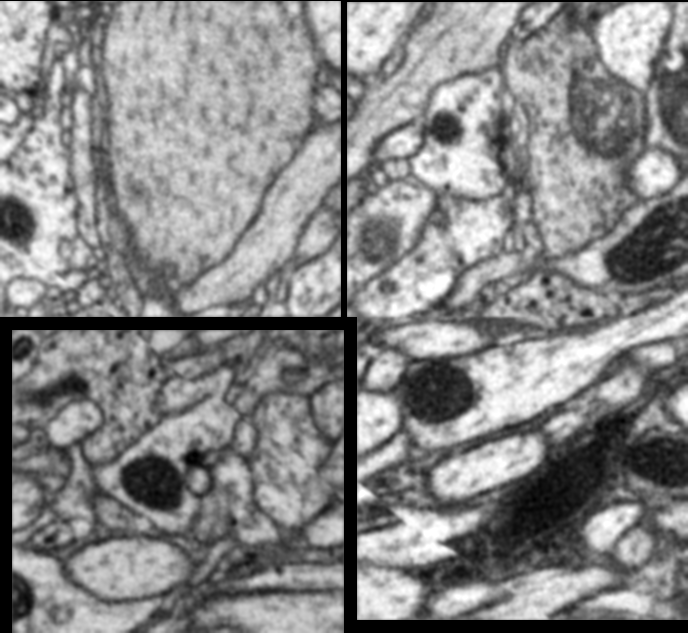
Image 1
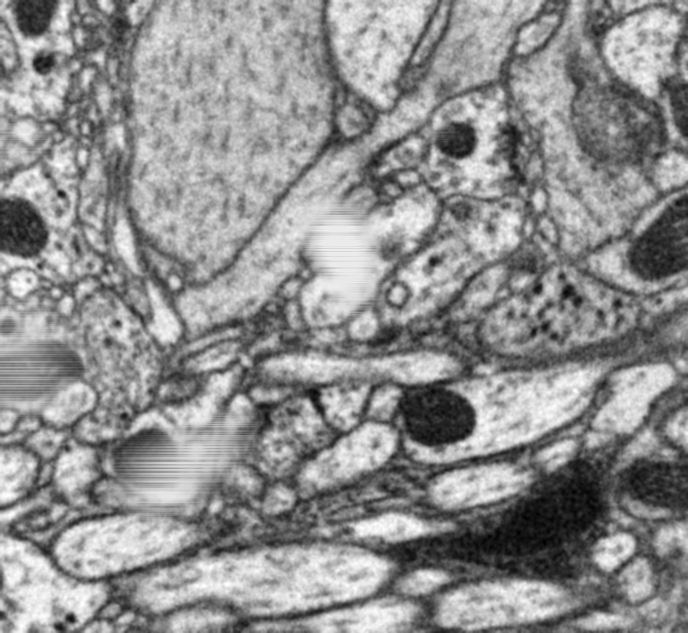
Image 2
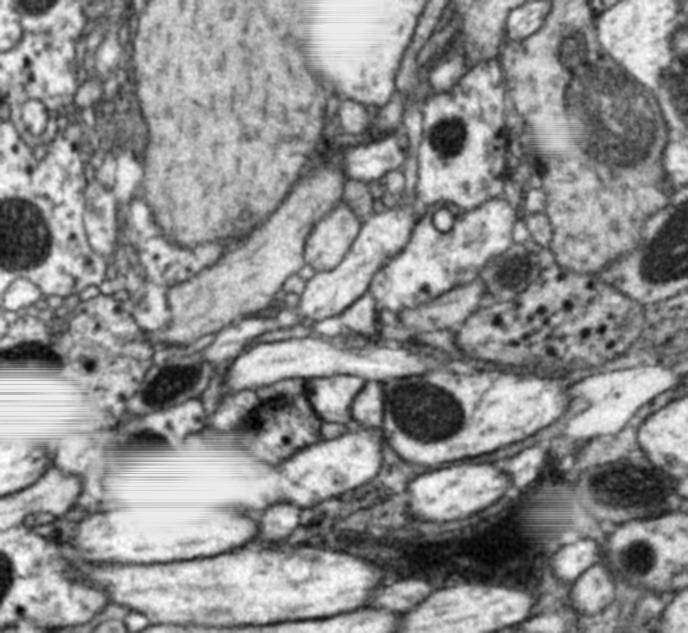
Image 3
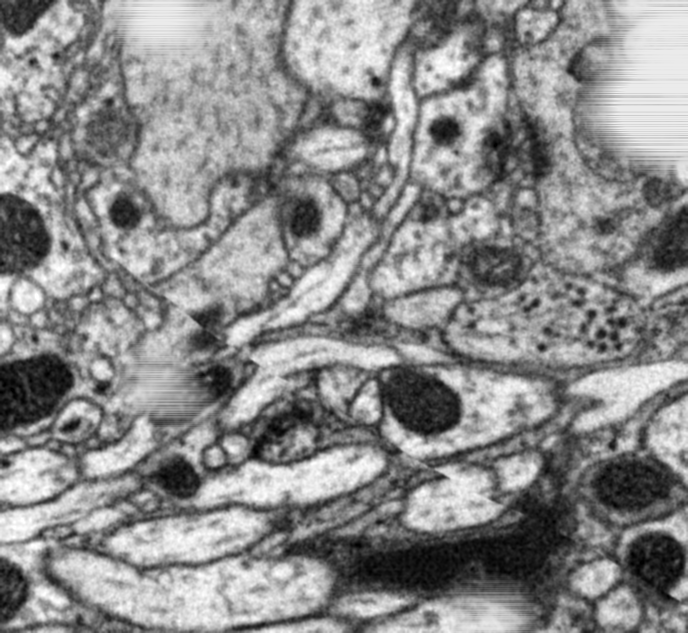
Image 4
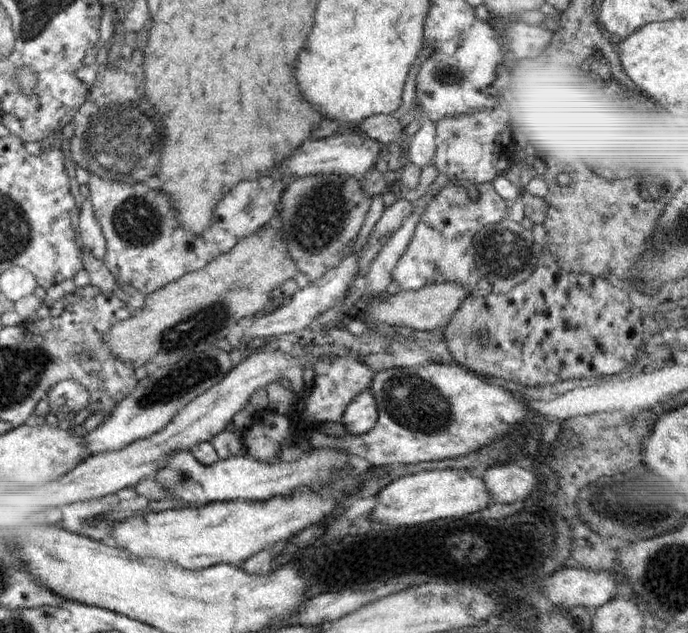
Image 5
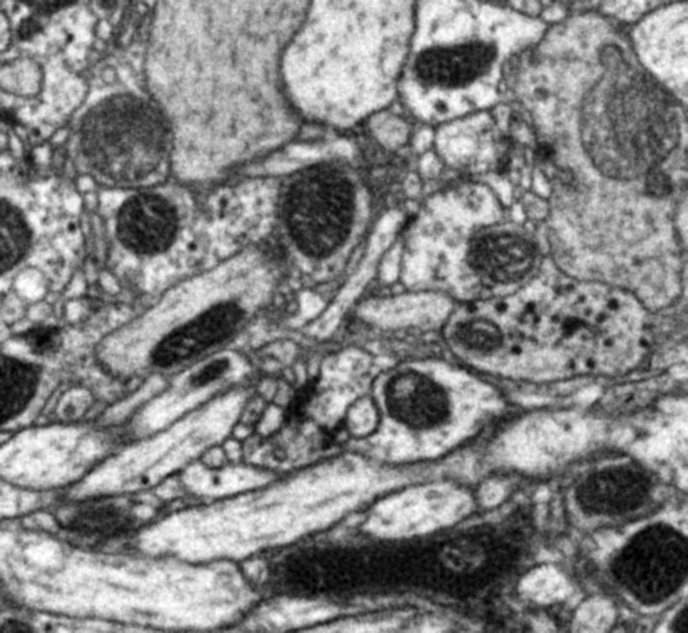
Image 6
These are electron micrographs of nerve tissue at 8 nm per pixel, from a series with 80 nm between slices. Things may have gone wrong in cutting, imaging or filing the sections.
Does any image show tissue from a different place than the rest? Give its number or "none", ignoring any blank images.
none

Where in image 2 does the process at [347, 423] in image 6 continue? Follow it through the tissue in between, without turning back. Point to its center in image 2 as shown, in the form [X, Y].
[386, 399]

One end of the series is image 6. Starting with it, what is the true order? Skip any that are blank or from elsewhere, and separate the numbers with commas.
6, 5, 4, 3, 2, 1

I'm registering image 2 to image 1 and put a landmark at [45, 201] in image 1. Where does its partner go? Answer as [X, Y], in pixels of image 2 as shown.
[52, 211]

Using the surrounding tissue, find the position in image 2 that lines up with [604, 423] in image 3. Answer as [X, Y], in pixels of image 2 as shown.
[621, 420]

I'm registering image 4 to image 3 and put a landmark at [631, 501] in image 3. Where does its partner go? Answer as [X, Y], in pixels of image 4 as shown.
[648, 502]

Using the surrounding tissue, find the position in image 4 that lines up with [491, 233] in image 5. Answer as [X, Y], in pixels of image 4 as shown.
[475, 245]

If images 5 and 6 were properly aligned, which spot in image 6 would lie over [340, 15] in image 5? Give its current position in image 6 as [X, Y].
[332, 12]

